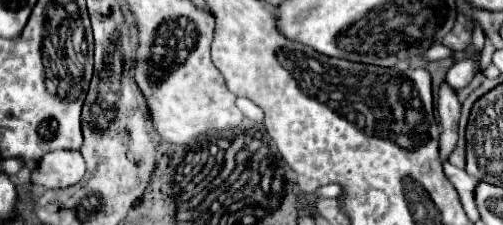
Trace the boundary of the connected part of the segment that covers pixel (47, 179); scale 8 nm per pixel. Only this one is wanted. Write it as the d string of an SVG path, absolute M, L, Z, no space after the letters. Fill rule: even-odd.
M57 150L43 156L37 170L31 174L31 182L49 190L59 190L81 182L83 174L85 174L85 160L81 152Z

